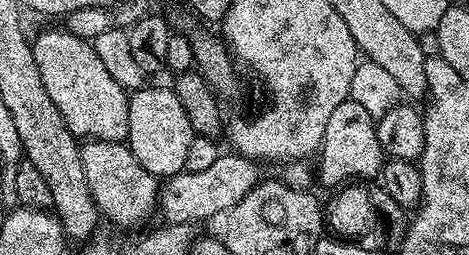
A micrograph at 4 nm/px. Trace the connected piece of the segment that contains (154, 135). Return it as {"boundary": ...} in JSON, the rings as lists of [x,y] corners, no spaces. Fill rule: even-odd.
{"boundary":[[[146,84],[141,90],[131,91],[128,95],[128,115],[130,128],[126,145],[134,154],[134,160],[138,160],[147,172],[159,180],[185,173],[186,155],[190,153],[194,135],[175,89]]]}

